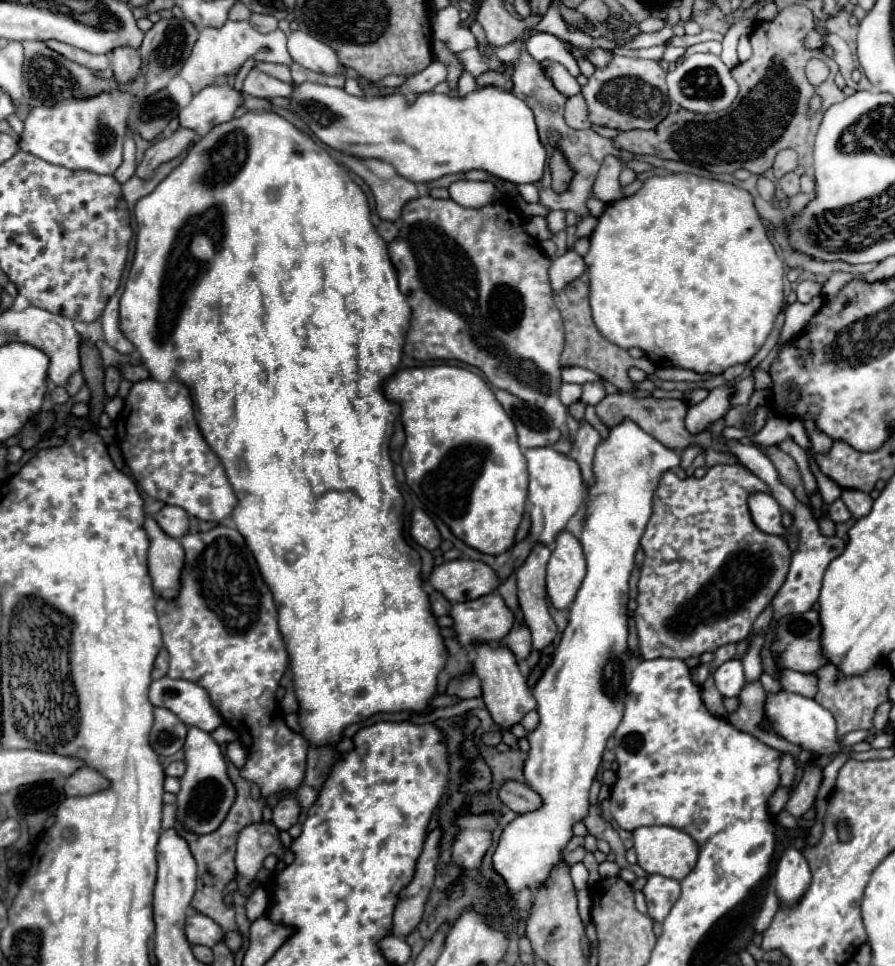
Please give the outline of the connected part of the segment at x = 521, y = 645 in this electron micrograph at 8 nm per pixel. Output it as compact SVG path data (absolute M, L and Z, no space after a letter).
M514 626L510 630L510 634L504 640L500 640L498 644L500 646L508 646L516 654L518 662L522 662L530 654L530 650L532 650L532 646L530 646L530 632L528 632L526 626Z

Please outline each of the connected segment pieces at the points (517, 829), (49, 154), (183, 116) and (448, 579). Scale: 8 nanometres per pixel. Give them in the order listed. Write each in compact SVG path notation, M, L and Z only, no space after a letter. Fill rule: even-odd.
M622 420L620 424L616 424L614 428L608 430L608 438L604 438L598 446L596 446L596 454L594 454L594 482L588 486L588 496L586 496L586 512L584 512L584 522L582 522L582 534L580 534L580 542L584 546L584 556L586 556L586 566L588 566L588 572L582 580L582 586L576 594L576 600L574 604L570 606L570 622L562 634L562 640L560 640L560 646L556 648L554 652L554 658L552 658L552 664L546 668L544 676L538 680L536 688L534 688L534 698L538 702L538 714L540 714L540 726L528 734L528 742L530 742L530 752L528 752L528 758L526 758L526 766L524 766L524 776L526 776L526 782L532 790L536 790L542 800L544 800L544 808L536 810L536 812L526 812L526 814L520 814L514 822L510 822L502 836L500 836L500 842L498 842L498 848L492 856L492 862L494 862L494 868L496 872L506 880L506 886L508 890L516 896L522 888L538 888L546 878L548 878L548 872L552 870L552 864L556 864L556 860L562 858L562 850L566 848L568 840L572 838L572 824L576 824L578 820L582 820L586 814L588 814L588 792L590 792L590 786L592 786L592 780L598 772L598 766L600 766L600 760L602 760L602 752L606 748L606 740L614 734L616 726L620 724L622 720L622 710L624 710L624 688L628 686L628 680L632 676L632 670L634 670L634 662L628 654L628 644L626 644L626 638L628 638L628 578L630 578L630 572L634 568L634 554L636 554L636 548L640 546L640 538L644 534L644 528L652 516L652 496L656 492L656 486L658 486L658 480L660 476L666 472L666 470L672 470L680 464L680 456L662 446L658 440L654 440L650 434L646 434L636 422L632 420Z
M100 92L90 98L64 98L52 106L36 106L24 120L24 132L18 146L50 164L68 170L90 170L96 174L114 174L122 164L122 140L126 122L136 108L138 96L130 92Z
M222 82L202 88L192 102L180 110L180 124L196 130L200 136L208 134L216 124L232 120L234 112L244 104L244 94L234 86Z
M452 560L434 568L430 584L450 602L466 602L494 592L500 580L496 570L484 562Z

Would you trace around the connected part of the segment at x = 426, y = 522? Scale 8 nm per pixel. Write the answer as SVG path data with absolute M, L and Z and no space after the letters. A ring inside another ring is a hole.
M414 510L410 534L412 534L412 538L414 538L420 546L424 546L424 548L428 548L428 550L436 550L436 548L440 546L440 542L442 542L436 524L432 522L432 518L430 518L424 510Z

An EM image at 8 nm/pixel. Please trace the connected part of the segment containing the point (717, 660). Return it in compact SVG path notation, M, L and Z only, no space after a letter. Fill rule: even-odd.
M724 644L724 646L720 646L720 648L714 652L712 666L714 666L714 668L718 668L718 666L720 666L720 664L724 664L726 660L734 658L734 654L736 654L736 646L734 646L734 644Z

